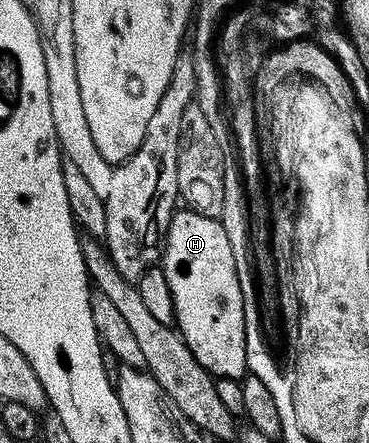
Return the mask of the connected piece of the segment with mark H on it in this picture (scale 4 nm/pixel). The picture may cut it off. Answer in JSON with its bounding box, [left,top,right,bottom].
[163,209,246,380]

